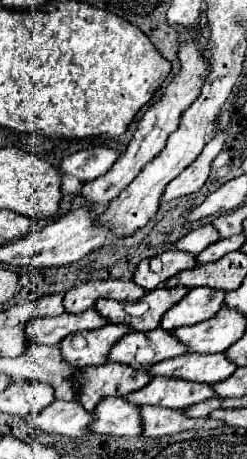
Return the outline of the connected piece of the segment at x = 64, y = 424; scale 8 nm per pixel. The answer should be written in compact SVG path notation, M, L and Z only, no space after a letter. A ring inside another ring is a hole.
M53 401L47 409L29 421L45 433L75 439L87 433L87 425L93 421L93 415L85 411L77 401Z

